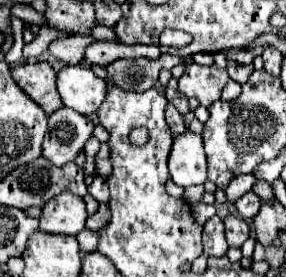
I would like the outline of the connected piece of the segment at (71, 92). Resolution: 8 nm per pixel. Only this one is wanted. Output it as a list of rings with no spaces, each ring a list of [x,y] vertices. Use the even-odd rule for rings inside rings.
[[[74,64],[64,66],[56,78],[60,98],[64,106],[90,116],[94,114],[106,96],[106,82],[98,78],[88,66]]]

